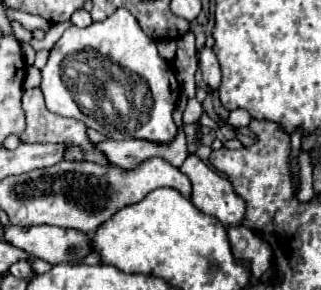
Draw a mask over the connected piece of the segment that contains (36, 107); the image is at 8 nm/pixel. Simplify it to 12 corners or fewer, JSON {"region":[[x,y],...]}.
{"region":[[25,91],[23,143],[61,143],[63,159],[109,165],[85,123],[51,113]]}

